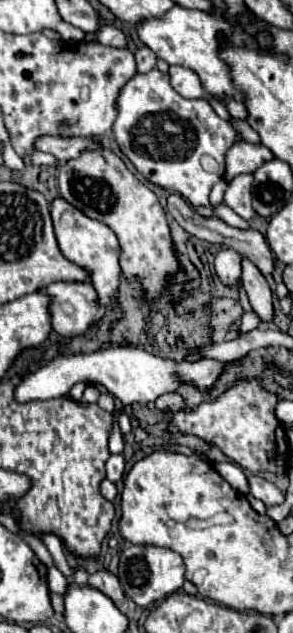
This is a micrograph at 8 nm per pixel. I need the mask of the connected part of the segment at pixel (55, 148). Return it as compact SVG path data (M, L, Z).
M41 135L39 139L35 139L35 149L37 151L51 153L59 161L75 159L75 157L79 157L79 153L83 149L99 149L99 147L101 147L99 143L93 143L93 141L81 139L81 137L63 139L63 137L55 137L55 135Z

